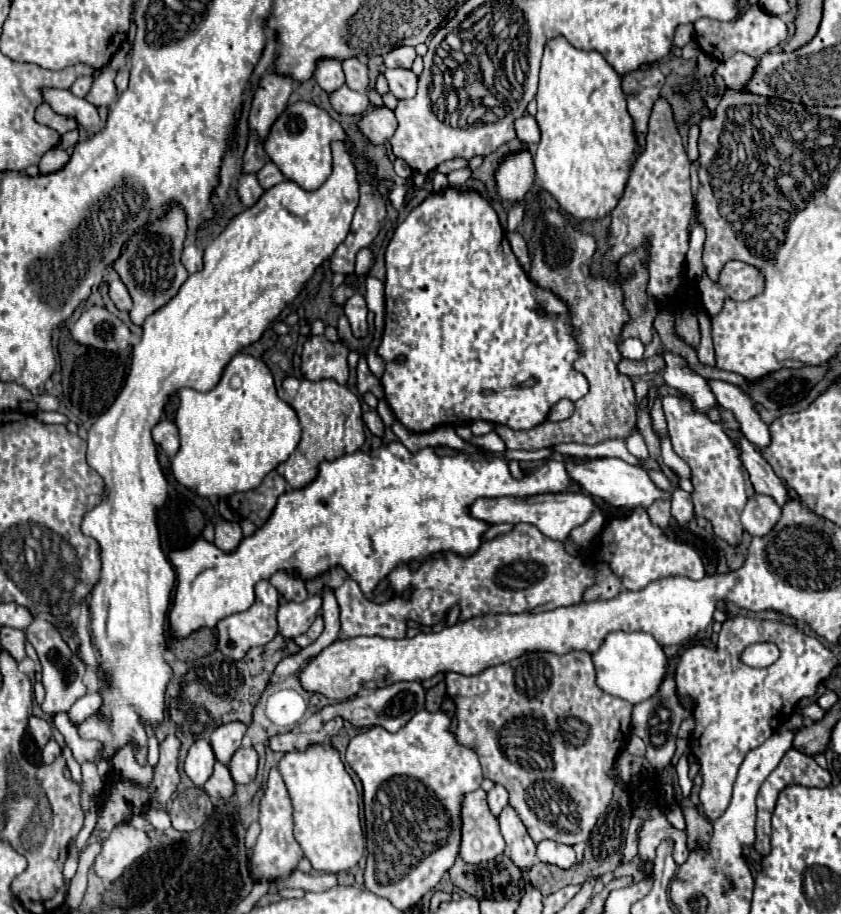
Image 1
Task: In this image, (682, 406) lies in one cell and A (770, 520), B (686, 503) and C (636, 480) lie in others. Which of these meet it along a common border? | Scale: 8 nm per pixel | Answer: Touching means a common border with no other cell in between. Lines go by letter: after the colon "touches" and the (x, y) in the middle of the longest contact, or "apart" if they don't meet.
A: touches (742, 512)
B: touches (693, 505)
C: apart

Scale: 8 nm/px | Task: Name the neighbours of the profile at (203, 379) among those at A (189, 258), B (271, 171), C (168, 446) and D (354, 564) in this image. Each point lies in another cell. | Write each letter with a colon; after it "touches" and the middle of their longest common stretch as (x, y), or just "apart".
A: touches (202, 262)
B: touches (275, 185)
C: touches (152, 436)
D: touches (173, 587)

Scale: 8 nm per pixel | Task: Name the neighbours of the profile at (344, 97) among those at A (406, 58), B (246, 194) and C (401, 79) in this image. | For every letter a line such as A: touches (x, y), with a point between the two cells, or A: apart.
A: apart
B: apart
C: apart

